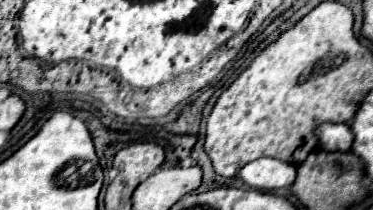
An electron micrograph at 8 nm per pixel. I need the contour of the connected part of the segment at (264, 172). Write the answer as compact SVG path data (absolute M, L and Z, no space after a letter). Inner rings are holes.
M256 159L240 167L238 177L254 189L280 189L292 185L296 167L278 159Z

